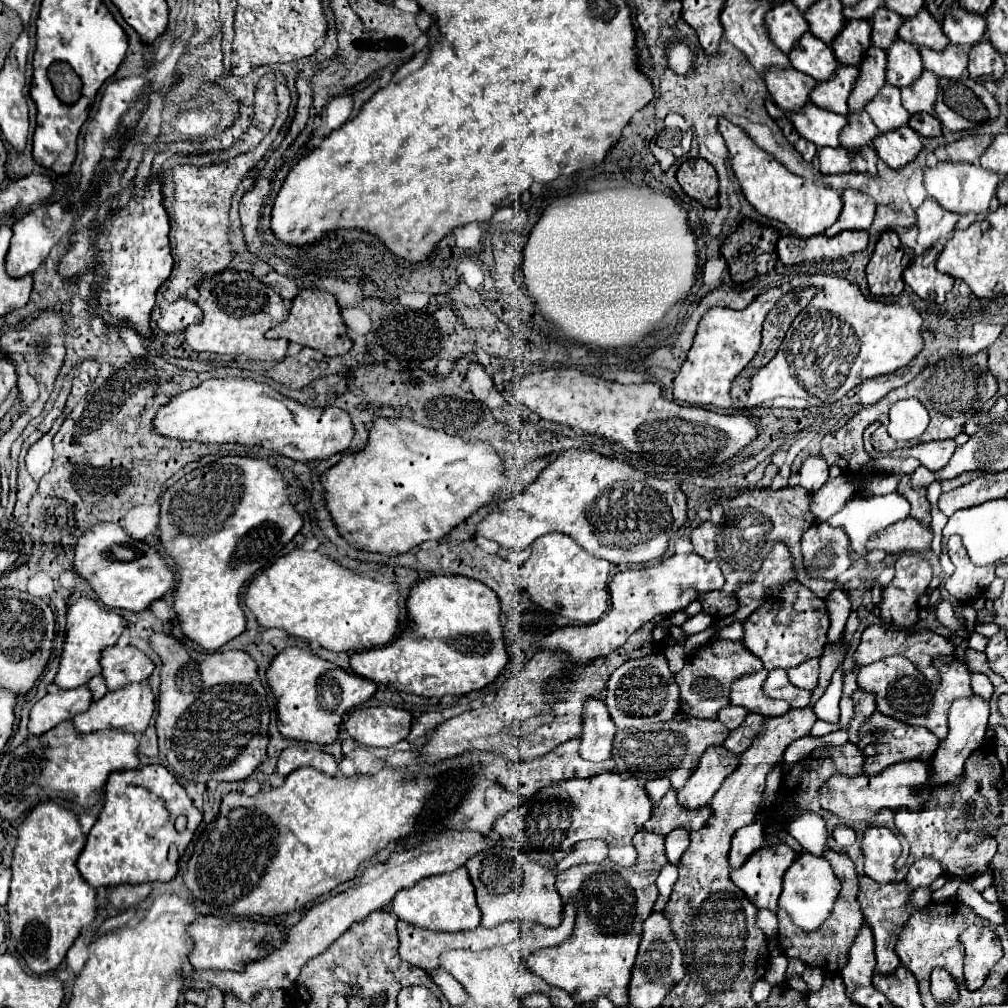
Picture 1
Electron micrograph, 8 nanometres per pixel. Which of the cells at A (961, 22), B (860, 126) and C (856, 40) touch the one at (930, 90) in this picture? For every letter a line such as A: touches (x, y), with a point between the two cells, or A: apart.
A: apart
B: apart
C: apart

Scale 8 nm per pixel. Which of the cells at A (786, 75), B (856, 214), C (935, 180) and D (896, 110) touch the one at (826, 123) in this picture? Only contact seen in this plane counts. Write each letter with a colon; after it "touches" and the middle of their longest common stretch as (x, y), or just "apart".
A: touches (801, 109)
B: apart
C: apart
D: apart

